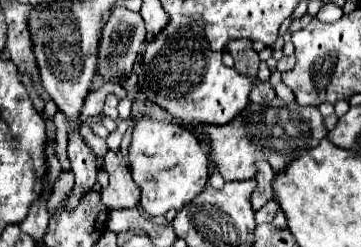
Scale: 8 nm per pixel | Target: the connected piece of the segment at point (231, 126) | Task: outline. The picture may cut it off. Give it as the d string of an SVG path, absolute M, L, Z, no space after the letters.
M250 103L226 125L198 125L196 135L200 133L210 137L218 171L226 181L244 181L256 177L256 163L260 159L268 161L276 173L282 173L292 159L316 147L328 135L320 111L316 107L300 107L296 103L282 107Z

